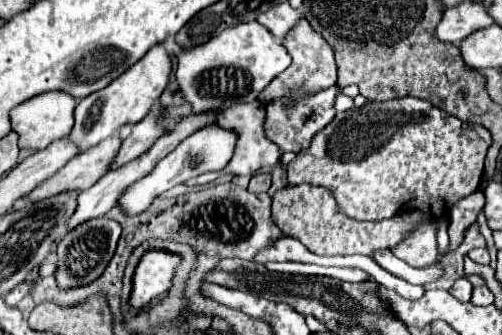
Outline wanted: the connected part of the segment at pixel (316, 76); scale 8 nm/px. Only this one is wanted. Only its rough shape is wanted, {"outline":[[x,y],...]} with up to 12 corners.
{"outline":[[305,19],[283,39],[293,61],[261,103],[337,83],[333,49]]}

